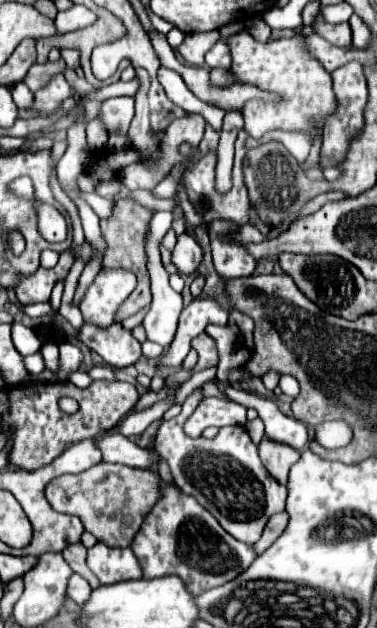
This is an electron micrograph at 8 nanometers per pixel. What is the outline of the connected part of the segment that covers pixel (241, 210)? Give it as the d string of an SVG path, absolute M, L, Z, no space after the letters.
M245 131L239 133L234 145L233 189L227 195L219 195L215 191L215 155L213 153L205 155L191 171L183 173L185 193L189 195L193 207L197 209L197 213L203 217L205 223L211 223L215 219L229 219L229 221L237 221L237 223L247 223L249 221L249 217L247 217L247 213L249 213L249 197L243 180L243 159L245 159L247 151L251 151L257 145L259 145L259 141L251 139Z

